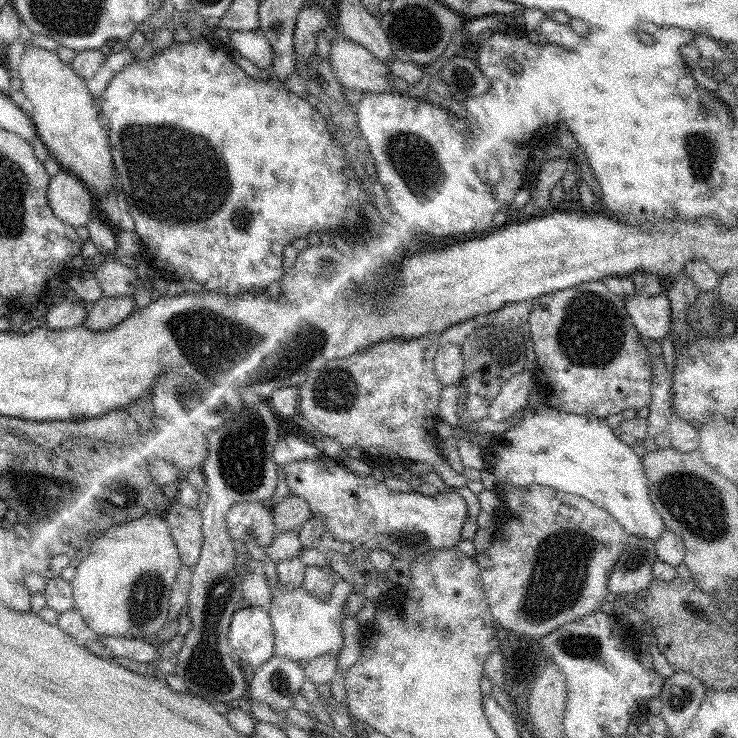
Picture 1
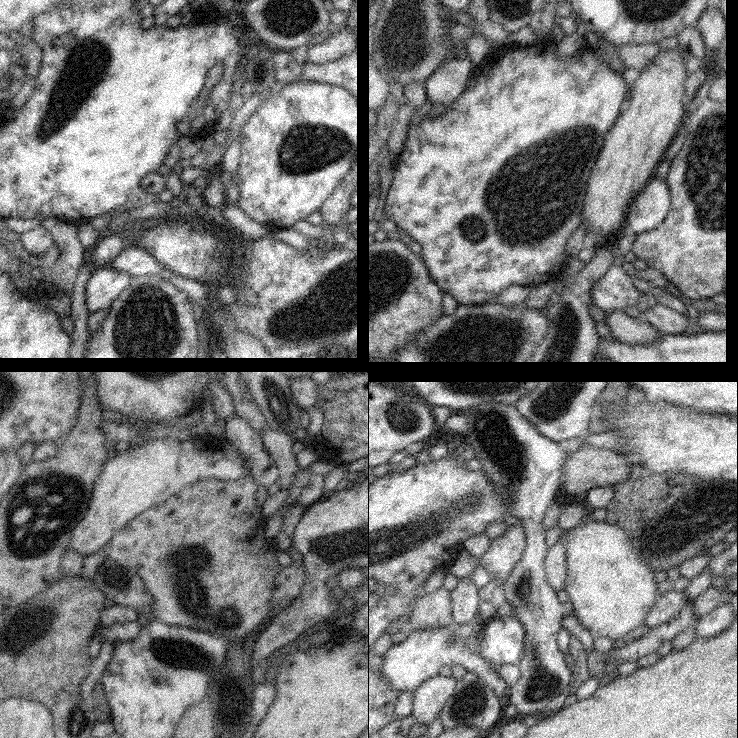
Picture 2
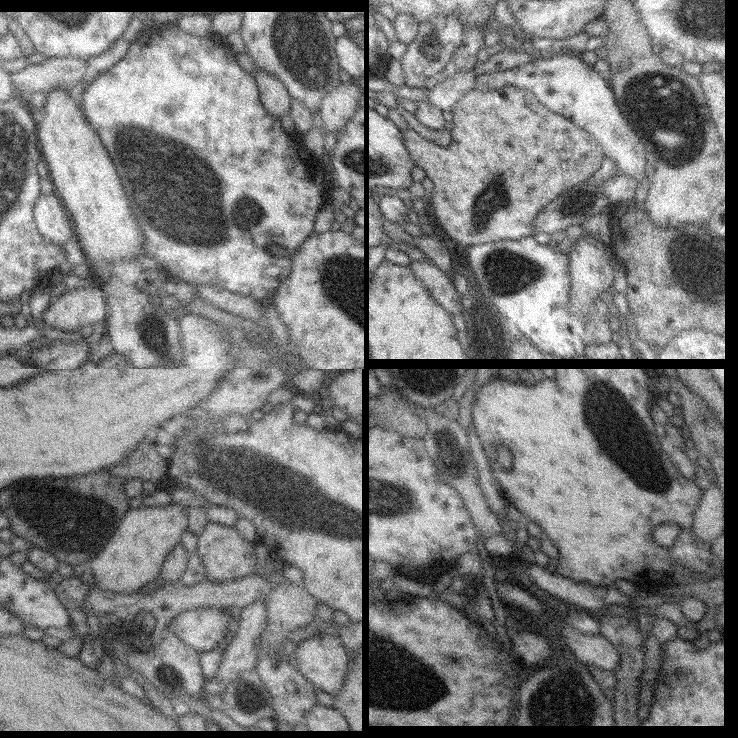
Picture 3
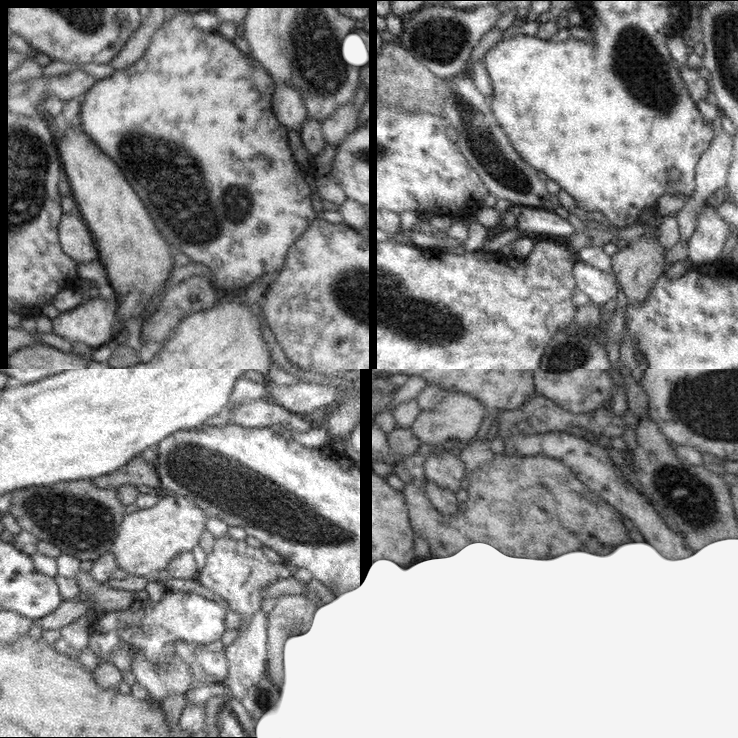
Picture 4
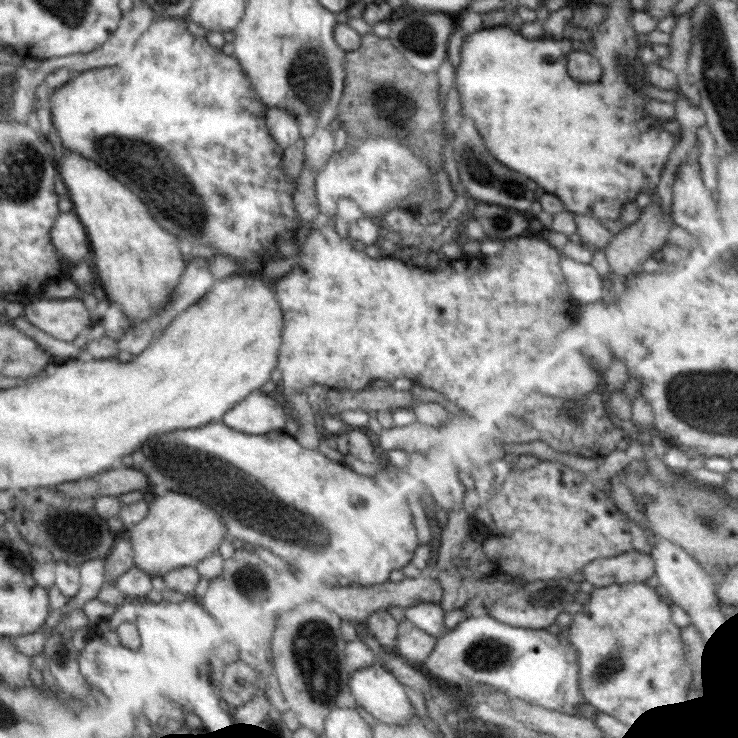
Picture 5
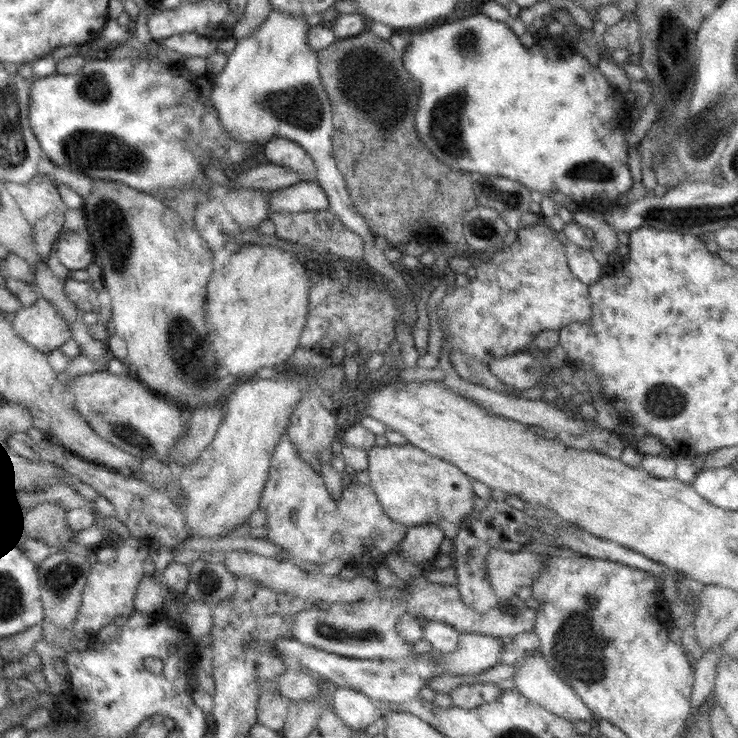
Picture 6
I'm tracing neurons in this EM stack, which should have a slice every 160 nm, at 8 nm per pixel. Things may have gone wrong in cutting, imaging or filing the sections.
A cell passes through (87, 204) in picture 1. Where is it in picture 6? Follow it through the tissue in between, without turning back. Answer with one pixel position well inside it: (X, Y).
(75, 253)

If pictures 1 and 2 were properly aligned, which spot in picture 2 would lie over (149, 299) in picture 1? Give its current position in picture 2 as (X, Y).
(569, 300)

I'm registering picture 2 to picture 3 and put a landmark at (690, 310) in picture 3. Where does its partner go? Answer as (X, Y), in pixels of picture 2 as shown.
(17, 684)

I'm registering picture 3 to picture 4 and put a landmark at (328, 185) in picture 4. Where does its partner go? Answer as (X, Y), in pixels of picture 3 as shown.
(326, 192)

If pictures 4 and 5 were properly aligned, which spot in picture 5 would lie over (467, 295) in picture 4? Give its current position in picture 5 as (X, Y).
(449, 302)

